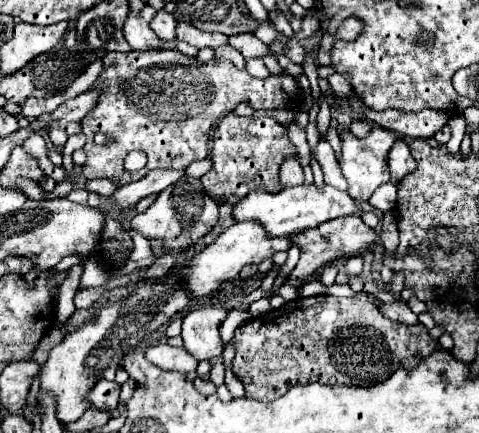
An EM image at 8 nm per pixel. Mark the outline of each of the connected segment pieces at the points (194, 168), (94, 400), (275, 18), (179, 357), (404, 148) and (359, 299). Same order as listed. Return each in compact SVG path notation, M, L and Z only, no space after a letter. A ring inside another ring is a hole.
M205 158L205 160L201 160L201 162L191 162L191 164L185 168L185 174L195 176L195 178L201 178L209 168L211 168L211 160Z
M99 380L89 392L87 392L87 400L93 408L103 410L103 412L113 412L119 404L119 392L121 386L117 382L109 382L109 380Z
M275 10L275 12L271 12L269 14L269 18L271 18L271 22L273 22L273 26L285 36L285 38L291 38L293 36L293 30L291 30L291 26L289 26L289 22L287 22L287 18L279 12L279 10Z
M157 344L145 350L145 358L149 362L153 362L155 366L159 366L161 370L177 370L177 372L195 372L199 360L195 360L193 356L187 356L187 352L183 352L183 348L173 348L169 344Z
M395 142L389 152L389 170L391 182L399 182L403 176L413 172L413 156L405 142Z
M357 294L351 298L335 296L311 296L287 302L283 308L271 310L265 316L251 318L235 330L233 338L235 358L231 362L233 374L243 382L245 396L253 400L275 400L295 384L343 384L343 386L373 386L393 376L399 368L415 368L421 354L431 354L437 348L423 324L405 326L393 322L381 314L381 310L365 296Z

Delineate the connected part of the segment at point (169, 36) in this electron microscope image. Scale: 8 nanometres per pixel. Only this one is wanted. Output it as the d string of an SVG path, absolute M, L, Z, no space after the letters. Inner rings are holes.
M159 10L159 12L155 14L155 20L151 20L153 32L155 32L163 42L175 42L175 40L177 40L177 36L175 36L175 26L177 26L175 18L173 18L171 14L163 12L163 10Z

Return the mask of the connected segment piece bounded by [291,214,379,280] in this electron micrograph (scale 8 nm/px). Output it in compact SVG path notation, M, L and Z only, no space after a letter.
M349 214L349 216L339 216L335 220L329 220L327 224L321 224L319 228L311 228L311 232L301 232L299 236L291 236L291 242L301 248L301 258L291 272L293 278L297 280L309 280L313 274L317 274L325 264L345 256L363 256L365 252L373 250L377 246L377 232L367 226L359 214Z

